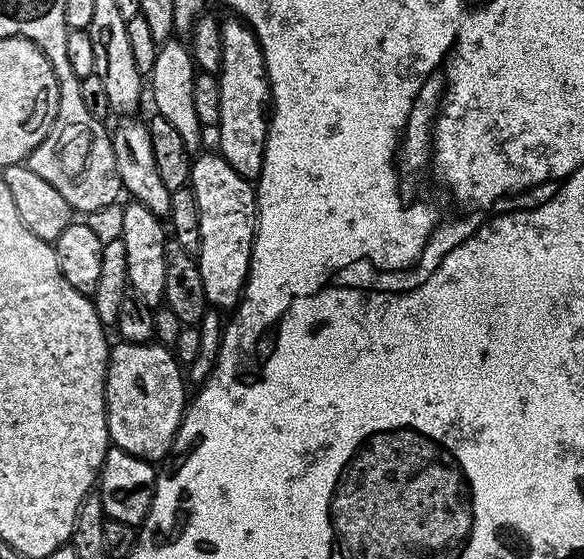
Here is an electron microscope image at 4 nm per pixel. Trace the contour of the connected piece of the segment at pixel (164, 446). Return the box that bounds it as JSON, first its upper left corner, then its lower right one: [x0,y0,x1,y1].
[106,342,188,461]

